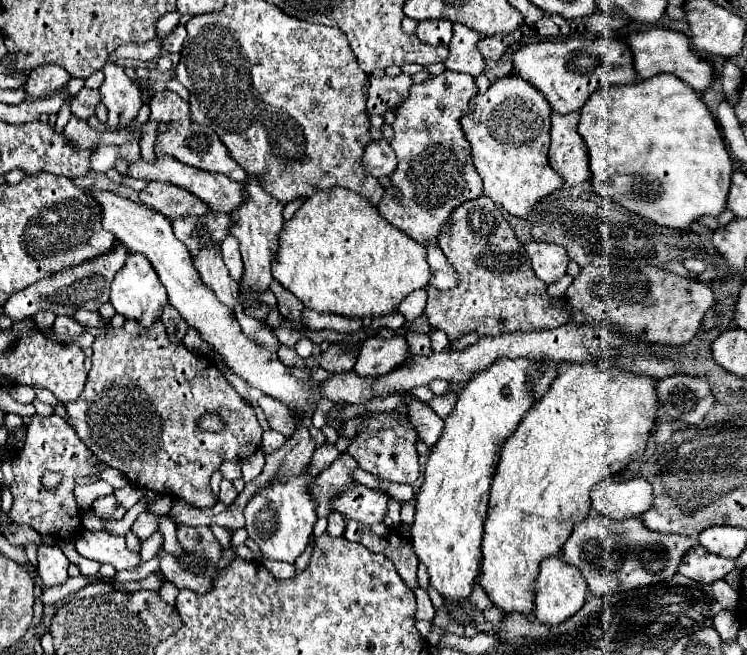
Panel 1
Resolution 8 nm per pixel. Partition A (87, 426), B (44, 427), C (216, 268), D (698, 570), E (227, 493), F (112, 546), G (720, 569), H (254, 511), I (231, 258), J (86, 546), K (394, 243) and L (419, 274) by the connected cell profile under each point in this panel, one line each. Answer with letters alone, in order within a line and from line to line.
A
B
C
D G
E
F J
H
I
K L

